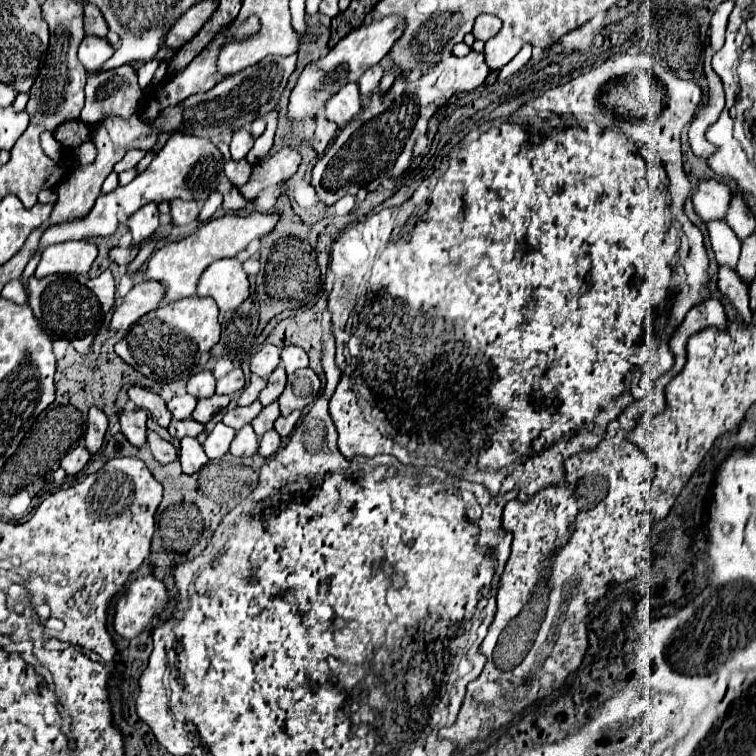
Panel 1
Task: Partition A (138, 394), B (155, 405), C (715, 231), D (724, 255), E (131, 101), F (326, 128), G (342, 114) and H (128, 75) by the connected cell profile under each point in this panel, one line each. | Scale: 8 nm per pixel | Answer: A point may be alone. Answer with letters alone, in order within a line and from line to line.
A B
C D
E H
F
G

